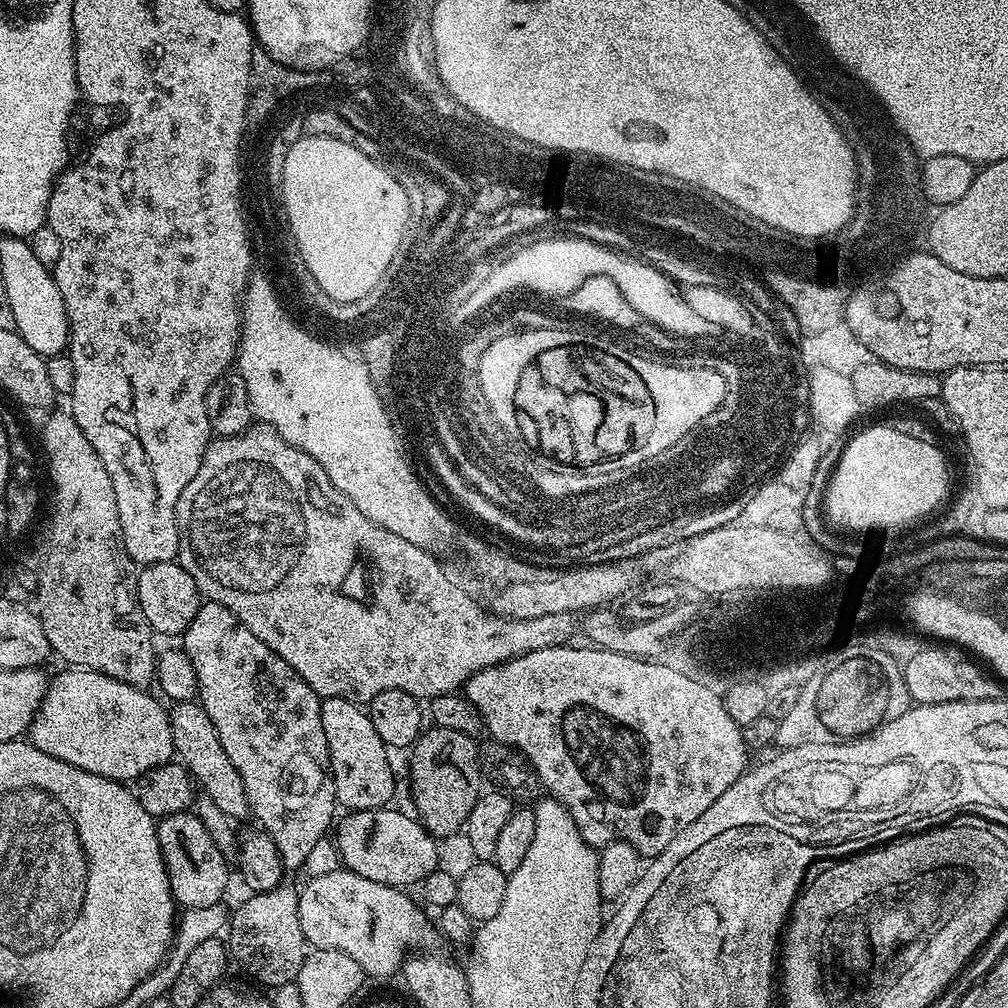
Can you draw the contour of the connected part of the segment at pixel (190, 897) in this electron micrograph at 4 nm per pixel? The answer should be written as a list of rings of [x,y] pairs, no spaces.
[[[189,810],[159,817],[156,833],[158,834],[158,846],[162,850],[162,858],[168,871],[172,898],[177,905],[181,909],[186,909],[214,906],[221,903],[225,899],[223,897],[224,891],[228,888],[230,861],[222,854],[222,850],[218,850],[218,846],[214,846],[214,838],[210,838],[210,833],[206,830],[206,826],[202,826],[202,822],[196,817],[195,811]]]

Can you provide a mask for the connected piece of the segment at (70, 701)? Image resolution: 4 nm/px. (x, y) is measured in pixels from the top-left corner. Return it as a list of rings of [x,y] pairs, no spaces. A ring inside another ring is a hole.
[[[72,666],[64,671],[68,672],[51,677],[44,700],[26,731],[27,739],[34,747],[62,762],[70,762],[70,766],[78,766],[78,770],[121,782],[134,782],[146,774],[146,770],[173,759],[168,708],[160,705],[151,696],[151,691],[135,688],[101,672],[91,672],[88,668]]]

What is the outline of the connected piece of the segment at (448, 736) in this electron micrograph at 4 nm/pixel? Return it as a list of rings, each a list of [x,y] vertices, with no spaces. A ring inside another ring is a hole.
[[[428,726],[412,745],[410,755],[412,800],[416,803],[414,812],[420,823],[437,838],[459,833],[468,821],[470,810],[474,810],[474,802],[478,802],[482,794],[482,769],[477,741],[466,734],[458,734],[458,730]]]

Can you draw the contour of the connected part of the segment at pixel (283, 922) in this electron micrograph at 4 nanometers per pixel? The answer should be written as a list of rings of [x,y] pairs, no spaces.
[[[285,875],[274,890],[249,895],[229,917],[226,930],[229,953],[264,988],[277,988],[294,982],[306,955],[300,890],[292,876]]]

